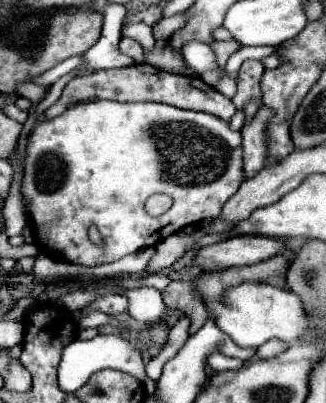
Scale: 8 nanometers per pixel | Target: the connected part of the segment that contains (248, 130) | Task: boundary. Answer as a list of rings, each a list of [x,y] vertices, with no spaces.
[[[262,106],[258,110],[258,114],[254,116],[254,120],[250,124],[246,124],[240,132],[242,132],[242,152],[244,152],[244,178],[256,176],[266,162],[266,120],[272,116],[270,108]]]

